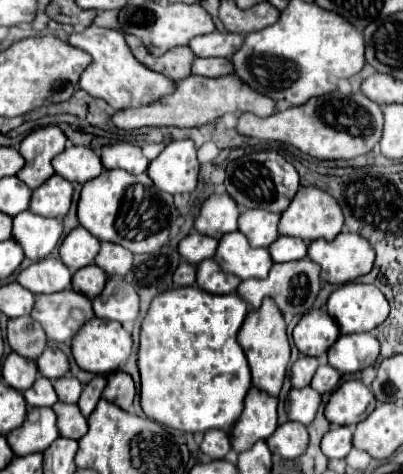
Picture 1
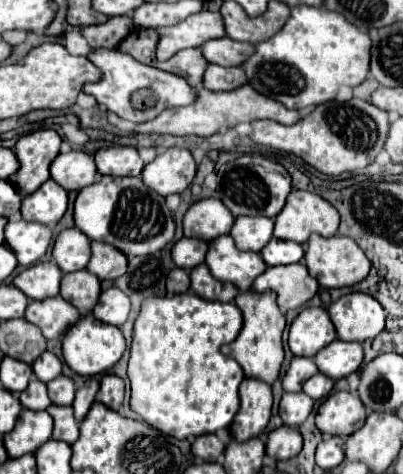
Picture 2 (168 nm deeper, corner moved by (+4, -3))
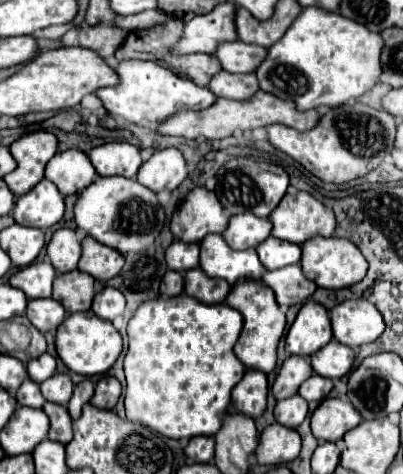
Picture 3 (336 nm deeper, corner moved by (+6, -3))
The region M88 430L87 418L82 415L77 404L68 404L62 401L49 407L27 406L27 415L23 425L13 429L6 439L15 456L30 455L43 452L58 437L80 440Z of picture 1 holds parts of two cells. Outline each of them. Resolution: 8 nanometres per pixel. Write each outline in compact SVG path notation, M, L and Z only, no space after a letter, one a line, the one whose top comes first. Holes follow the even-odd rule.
M58 400L51 409L57 415L59 436L80 440L86 435L88 430L87 418L82 415L77 404L68 404Z
M27 406L24 424L6 439L14 455L23 456L43 452L58 436L57 415L51 408Z

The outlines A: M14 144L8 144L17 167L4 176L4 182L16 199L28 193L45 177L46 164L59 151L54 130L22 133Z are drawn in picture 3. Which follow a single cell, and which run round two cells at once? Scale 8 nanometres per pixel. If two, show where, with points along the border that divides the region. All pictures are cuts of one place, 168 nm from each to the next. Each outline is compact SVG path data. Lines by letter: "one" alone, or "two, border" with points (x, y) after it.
A: one

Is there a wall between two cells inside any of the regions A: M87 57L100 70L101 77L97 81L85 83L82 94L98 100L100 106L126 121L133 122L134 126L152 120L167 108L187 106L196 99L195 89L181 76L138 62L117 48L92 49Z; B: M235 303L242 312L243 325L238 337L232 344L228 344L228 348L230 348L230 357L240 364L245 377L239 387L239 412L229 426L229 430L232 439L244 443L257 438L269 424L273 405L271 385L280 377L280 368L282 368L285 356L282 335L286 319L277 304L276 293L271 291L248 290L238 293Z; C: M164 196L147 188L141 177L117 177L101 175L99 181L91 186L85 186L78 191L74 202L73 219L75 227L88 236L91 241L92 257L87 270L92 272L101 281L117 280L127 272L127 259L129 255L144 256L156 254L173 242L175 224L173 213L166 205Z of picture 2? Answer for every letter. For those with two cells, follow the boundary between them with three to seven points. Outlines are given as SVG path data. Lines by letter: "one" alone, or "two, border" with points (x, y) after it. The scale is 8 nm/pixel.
A: one
B: two, border (245, 377), (262, 379), (270, 385)
C: two, border (91, 241), (97, 240), (110, 243), (127, 256)

